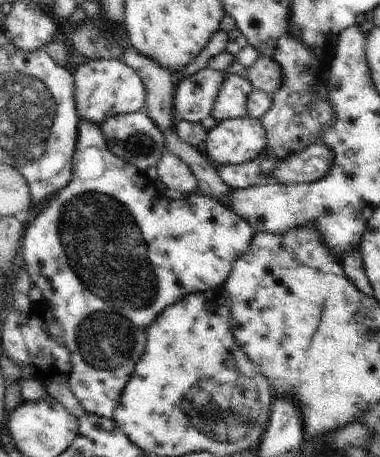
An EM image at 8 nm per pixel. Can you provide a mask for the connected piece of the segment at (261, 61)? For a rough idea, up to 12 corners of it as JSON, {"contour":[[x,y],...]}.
{"contour":[[260,54],[245,78],[272,95],[281,86],[281,67]]}

